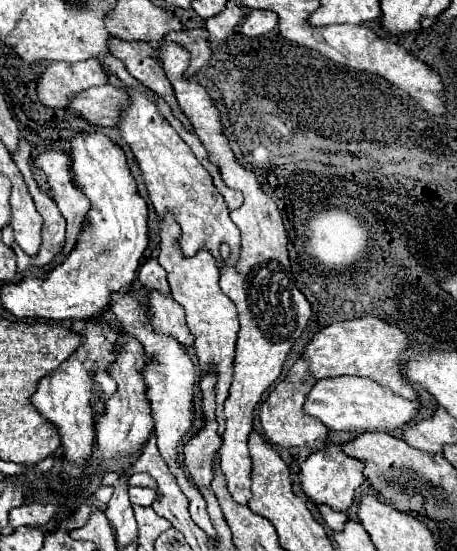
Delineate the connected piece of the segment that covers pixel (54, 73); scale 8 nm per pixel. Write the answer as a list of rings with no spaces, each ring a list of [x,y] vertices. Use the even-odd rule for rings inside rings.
[[[97,60],[75,64],[51,64],[37,82],[37,98],[45,108],[63,108],[75,92],[103,86],[107,76]]]

